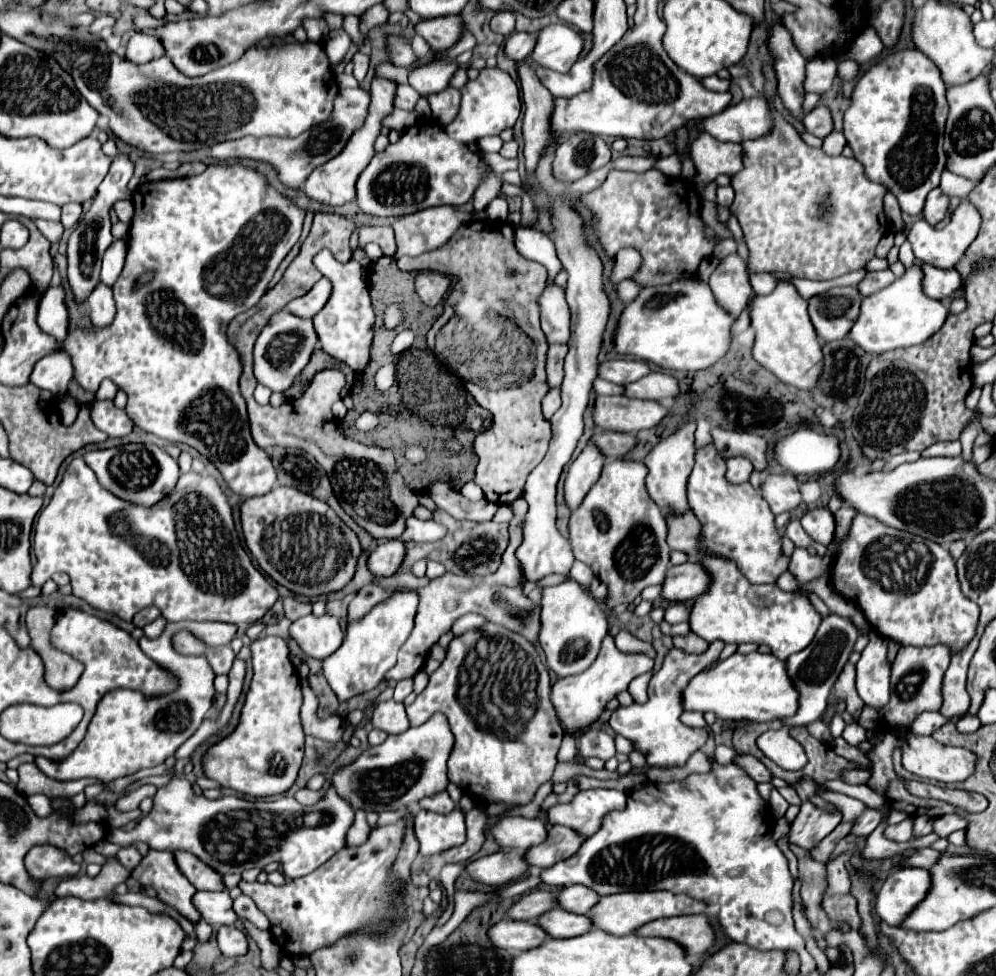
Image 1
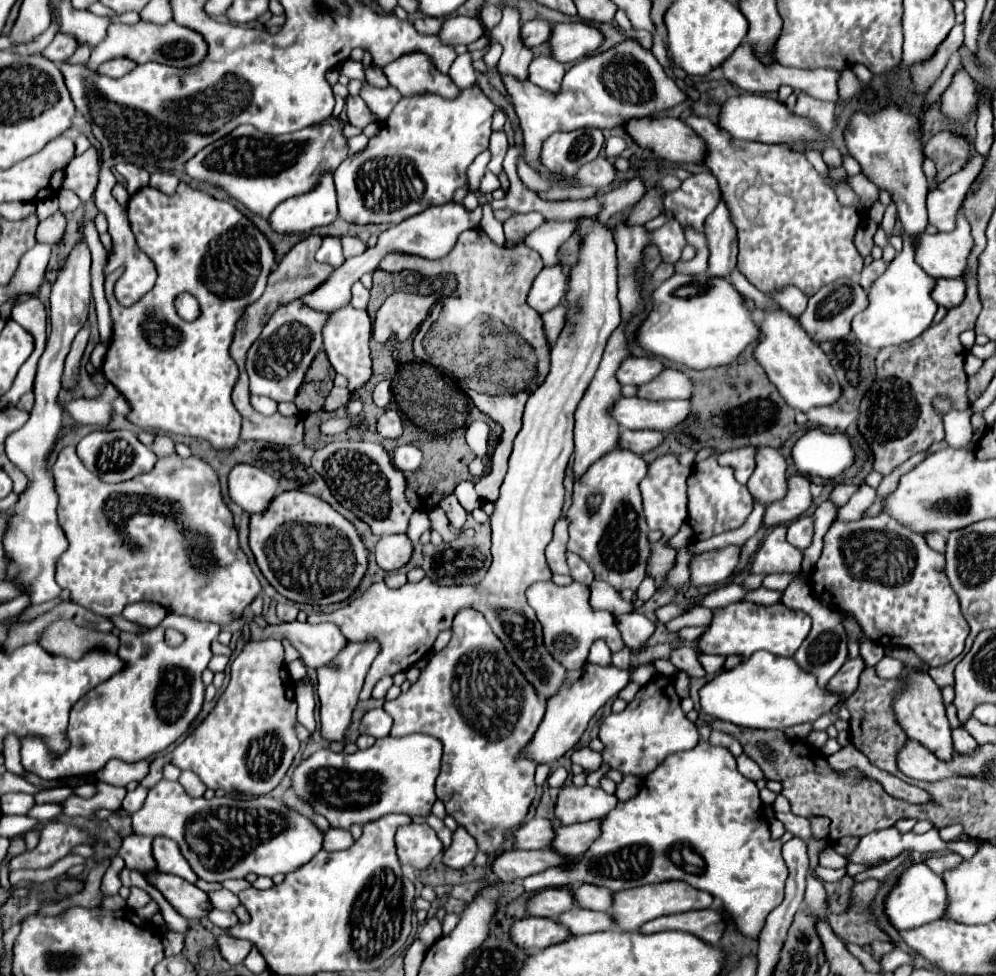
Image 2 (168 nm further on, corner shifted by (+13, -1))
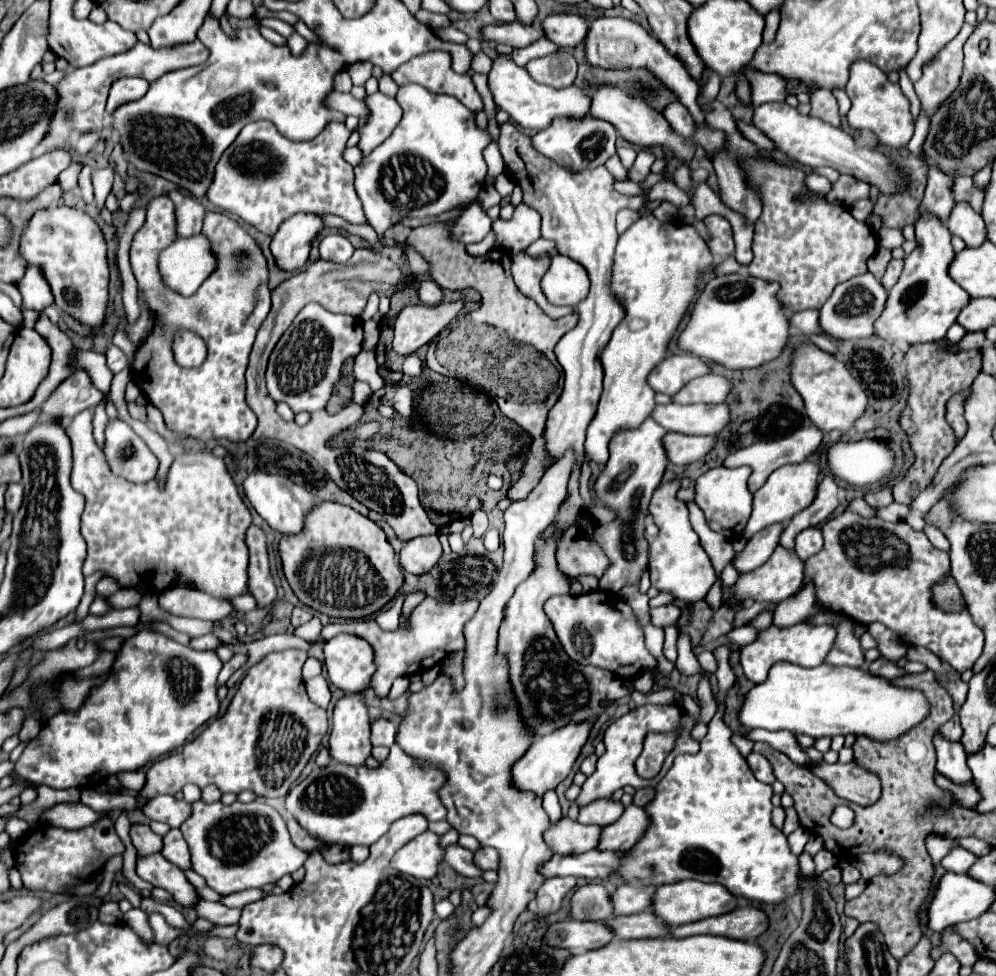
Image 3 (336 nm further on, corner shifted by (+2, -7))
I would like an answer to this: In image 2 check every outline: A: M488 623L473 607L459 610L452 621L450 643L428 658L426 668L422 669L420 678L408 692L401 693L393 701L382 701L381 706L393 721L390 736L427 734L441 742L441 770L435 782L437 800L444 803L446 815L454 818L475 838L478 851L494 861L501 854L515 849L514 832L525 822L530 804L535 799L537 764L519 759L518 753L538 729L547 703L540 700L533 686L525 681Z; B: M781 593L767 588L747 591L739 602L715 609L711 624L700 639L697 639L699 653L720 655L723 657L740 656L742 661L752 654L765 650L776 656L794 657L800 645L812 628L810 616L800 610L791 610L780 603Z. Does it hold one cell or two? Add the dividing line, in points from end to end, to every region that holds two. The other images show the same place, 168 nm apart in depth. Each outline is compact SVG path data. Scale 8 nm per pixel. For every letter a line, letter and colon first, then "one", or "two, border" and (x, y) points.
A: one
B: two, border (740, 601), (764, 605), (775, 602), (779, 603)

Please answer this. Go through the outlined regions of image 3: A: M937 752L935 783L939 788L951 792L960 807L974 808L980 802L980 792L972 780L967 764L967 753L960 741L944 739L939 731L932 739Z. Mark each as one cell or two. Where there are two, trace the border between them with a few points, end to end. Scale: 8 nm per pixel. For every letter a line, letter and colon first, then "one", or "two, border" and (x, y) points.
A: two, border (937, 772), (939, 771), (957, 783), (969, 781), (971, 778)

